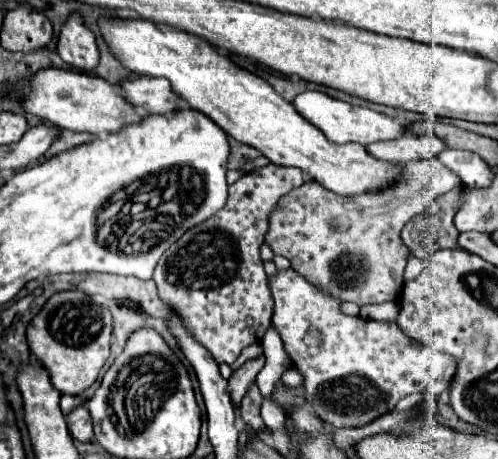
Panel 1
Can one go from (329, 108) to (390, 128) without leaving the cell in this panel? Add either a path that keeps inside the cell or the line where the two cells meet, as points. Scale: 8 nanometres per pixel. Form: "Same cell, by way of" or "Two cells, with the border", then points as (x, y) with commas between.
Same cell, by way of (347, 120), (357, 129), (380, 123)

